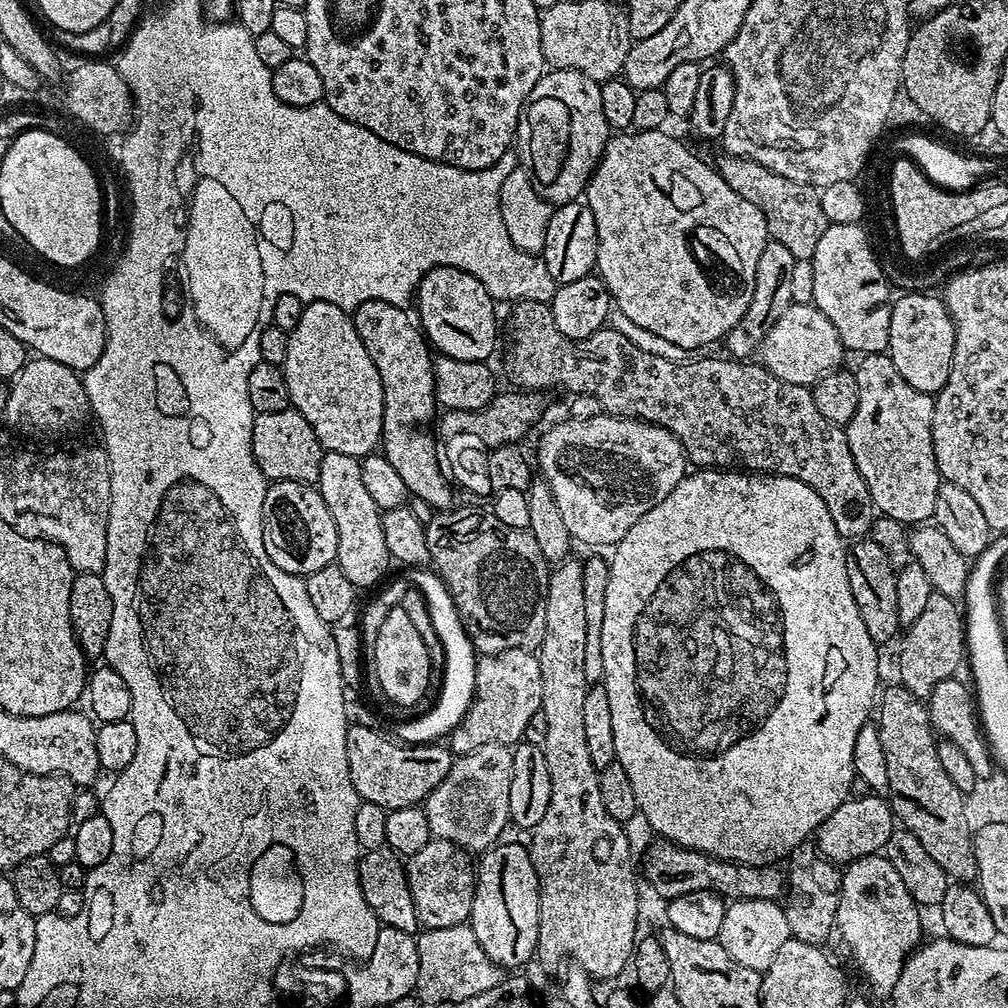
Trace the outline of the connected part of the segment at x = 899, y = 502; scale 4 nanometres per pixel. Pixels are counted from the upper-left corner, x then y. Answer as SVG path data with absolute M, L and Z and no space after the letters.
M864 354L859 360L860 365L854 368L858 382L858 410L854 410L854 418L850 418L846 425L850 454L854 454L858 474L862 474L870 490L872 507L879 515L894 518L905 526L923 525L935 517L938 486L942 483L932 441L933 397L927 392L914 390L914 386L910 386L910 382L898 374L898 366L894 366L887 354Z

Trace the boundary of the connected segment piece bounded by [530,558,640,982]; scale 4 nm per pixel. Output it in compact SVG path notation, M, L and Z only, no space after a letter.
M568 558L564 560L563 563L559 563L555 565L551 569L550 575L548 577L548 593L546 594L546 630L544 631L544 640L540 643L538 649L538 655L540 657L540 665L542 666L542 715L544 721L546 722L546 738L544 739L544 743L542 745L544 749L544 757L546 758L546 766L550 770L550 806L546 810L545 817L542 818L542 822L538 822L538 826L534 829L531 829L530 836L532 836L532 844L530 843L530 851L532 853L532 861L534 862L534 866L536 867L536 876L540 880L540 933L538 934L538 942L536 943L536 954L535 959L538 959L545 965L545 967L549 970L555 969L554 966L559 962L563 956L569 956L569 961L575 962L581 968L588 973L593 981L598 982L598 980L608 980L611 976L616 976L619 974L623 968L627 969L629 967L630 961L634 955L634 945L638 939L638 931L636 932L636 915L640 912L640 896L636 893L636 876L638 880L638 872L632 869L632 844L628 841L628 836L624 833L625 825L621 823L621 821L615 820L614 818L610 818L610 814L606 811L606 806L602 806L602 790L600 789L600 773L597 768L594 766L594 762L590 762L590 750L586 746L586 733L585 733L585 724L582 719L582 706L586 706L586 694L588 693L588 689L590 687L588 679L586 678L586 630L588 627L586 626L586 594L584 593L584 585L586 583L586 568L583 563L580 564L578 561L574 560L575 558Z

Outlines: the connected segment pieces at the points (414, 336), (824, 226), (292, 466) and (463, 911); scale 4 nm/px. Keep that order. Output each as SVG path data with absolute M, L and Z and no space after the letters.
M371 300L362 302L362 306L358 306L351 313L351 317L358 330L358 338L362 338L366 350L370 350L370 358L374 358L374 366L378 366L378 378L382 378L384 395L382 455L390 462L390 466L394 466L394 470L398 470L402 482L406 482L412 496L422 498L435 510L448 510L453 507L451 488L453 485L442 471L442 464L438 459L437 441L433 437L432 441L420 429L420 424L426 423L438 412L434 356L417 321L413 317L411 320L408 314L403 308L390 306L390 302Z
M723 155L714 160L714 167L726 186L730 186L730 190L735 190L737 194L742 194L746 202L754 202L754 206L762 210L762 218L766 218L771 239L782 242L782 246L786 246L786 250L790 250L796 260L811 260L818 241L822 239L822 234L826 234L829 226L826 214L822 214L819 191L809 184L782 178L782 174L774 174L774 170L748 156Z
M289 406L274 414L255 413L252 418L252 453L265 480L289 480L315 485L320 478L325 449L318 442L310 422Z
M433 839L418 854L407 857L410 898L414 898L414 910L425 929L445 928L468 924L472 914L476 872L469 853L449 840Z

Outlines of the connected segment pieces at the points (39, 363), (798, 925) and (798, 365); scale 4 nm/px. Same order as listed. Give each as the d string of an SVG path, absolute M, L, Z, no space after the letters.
M45 356L29 359L23 370L10 381L6 402L7 427L21 428L22 431L33 432L36 436L56 436L59 432L74 427L84 415L89 415L89 412L83 379L62 362L54 362Z
M795 847L788 857L786 867L787 926L791 937L805 943L823 945L824 940L834 930L837 906L840 901L841 869L823 857L810 854L808 847Z
M794 304L774 322L770 334L766 334L760 346L758 360L782 382L815 386L826 374L837 371L846 357L846 349L838 338L838 330L834 324L818 310L815 304Z

